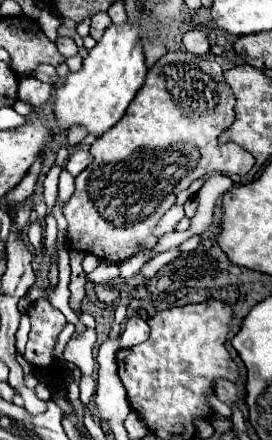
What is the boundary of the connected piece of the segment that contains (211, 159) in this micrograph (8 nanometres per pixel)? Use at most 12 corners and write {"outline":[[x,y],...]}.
{"outline":[[168,52],[90,146],[64,244],[122,264],[182,188],[256,158],[216,142],[218,62]]}

